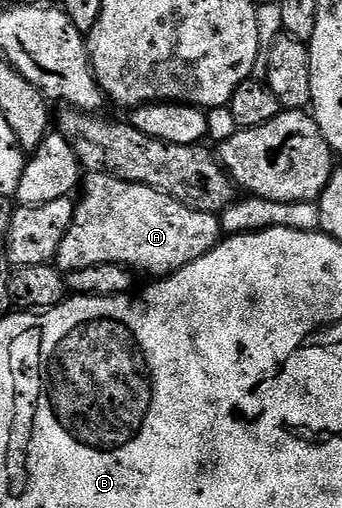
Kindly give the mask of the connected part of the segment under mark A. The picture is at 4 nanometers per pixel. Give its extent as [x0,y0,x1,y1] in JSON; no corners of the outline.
[54,173,222,279]

